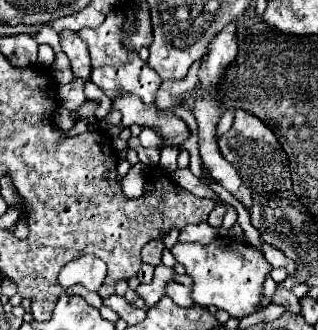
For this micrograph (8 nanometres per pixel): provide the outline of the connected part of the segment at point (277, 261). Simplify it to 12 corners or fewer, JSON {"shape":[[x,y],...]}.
{"shape":[[264,247],[264,257],[272,269],[286,269],[292,275],[294,263],[286,259],[278,249]]}

